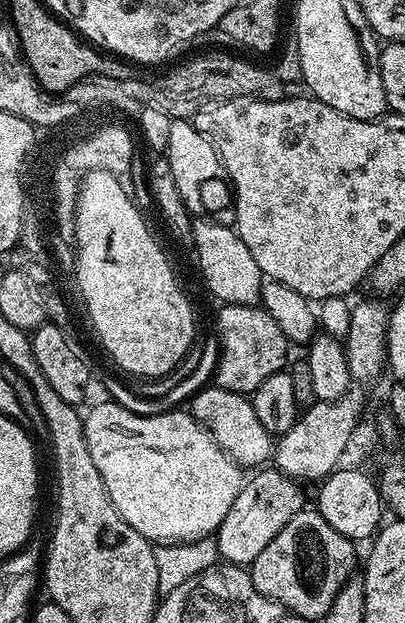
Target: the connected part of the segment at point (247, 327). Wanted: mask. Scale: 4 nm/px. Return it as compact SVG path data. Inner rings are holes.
M254 304L251 306L227 306L222 305L221 311L217 314L217 330L221 333L219 337L219 353L217 355L217 368L215 371L215 385L223 388L227 392L235 392L236 394L244 394L246 396L252 395L255 388L259 388L259 384L263 384L263 380L267 380L267 376L275 376L282 373L286 369L285 357L288 356L291 350L291 343L283 336L283 331L279 329L279 324L275 324L275 320L271 320L271 316L267 316L267 312L262 310L260 305Z

